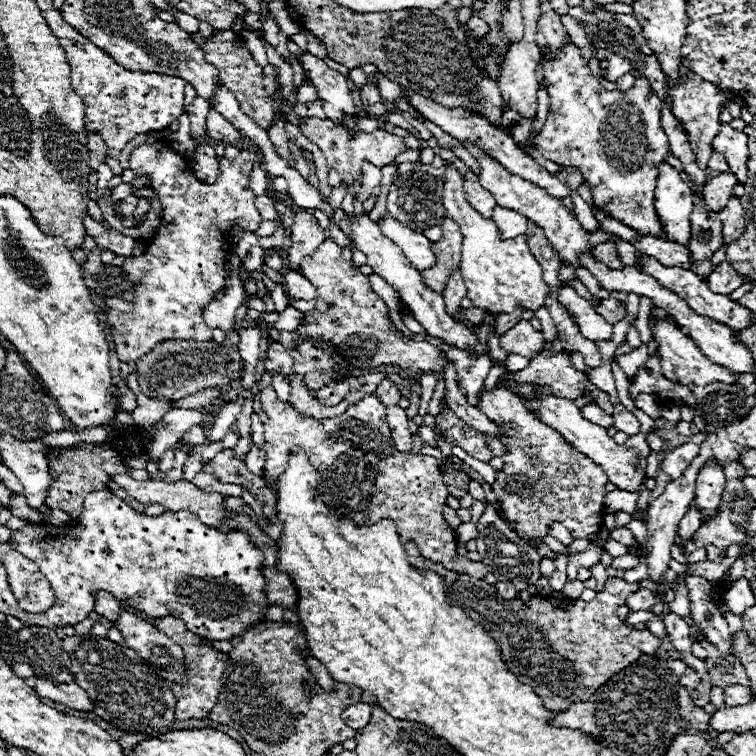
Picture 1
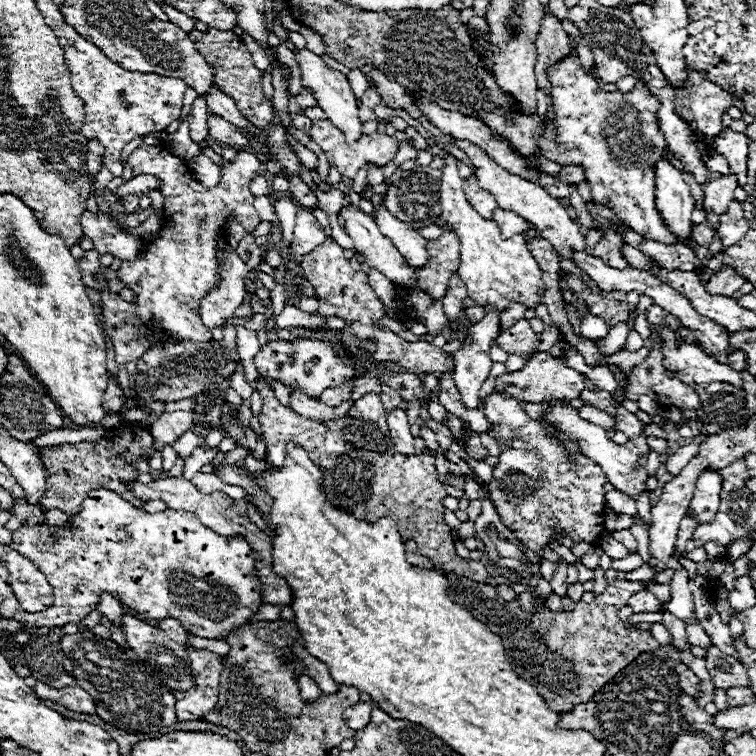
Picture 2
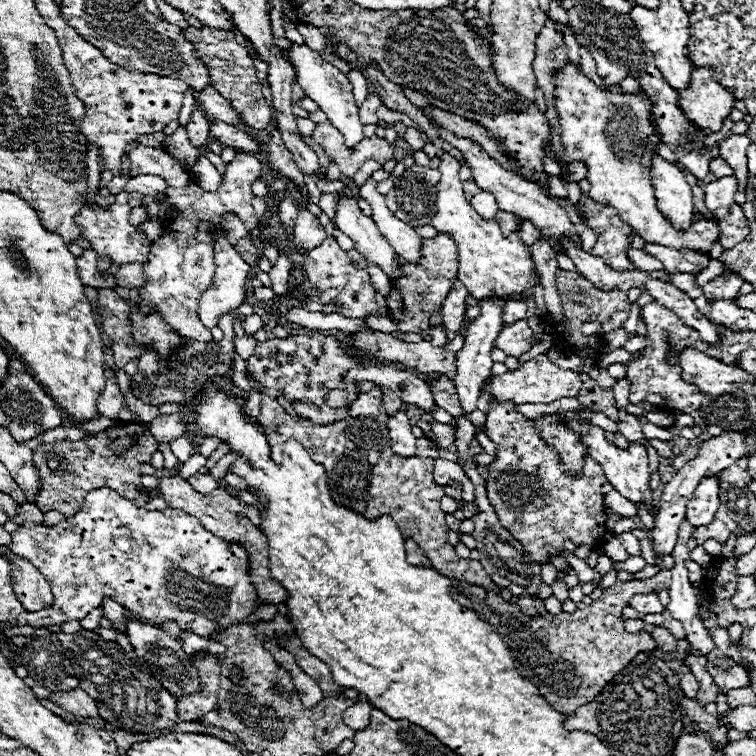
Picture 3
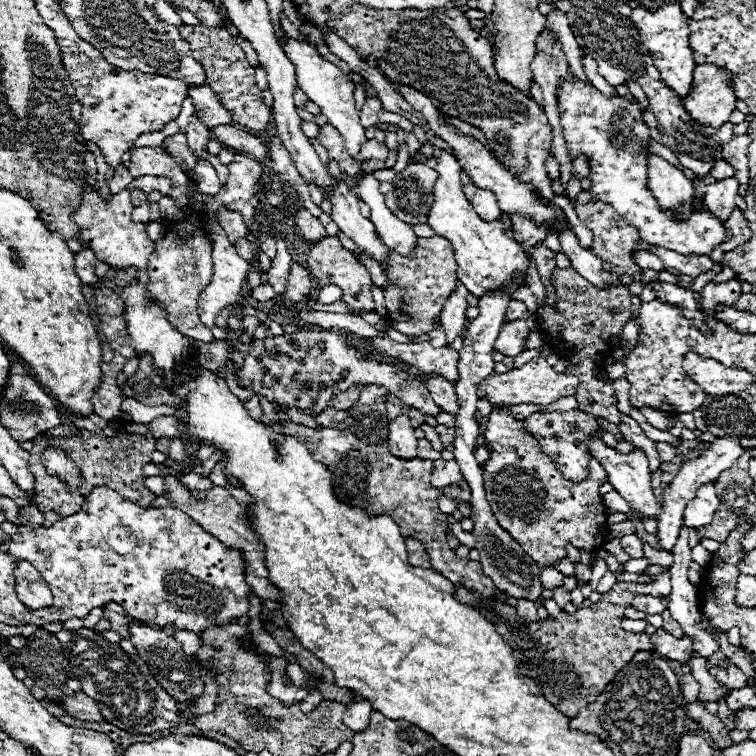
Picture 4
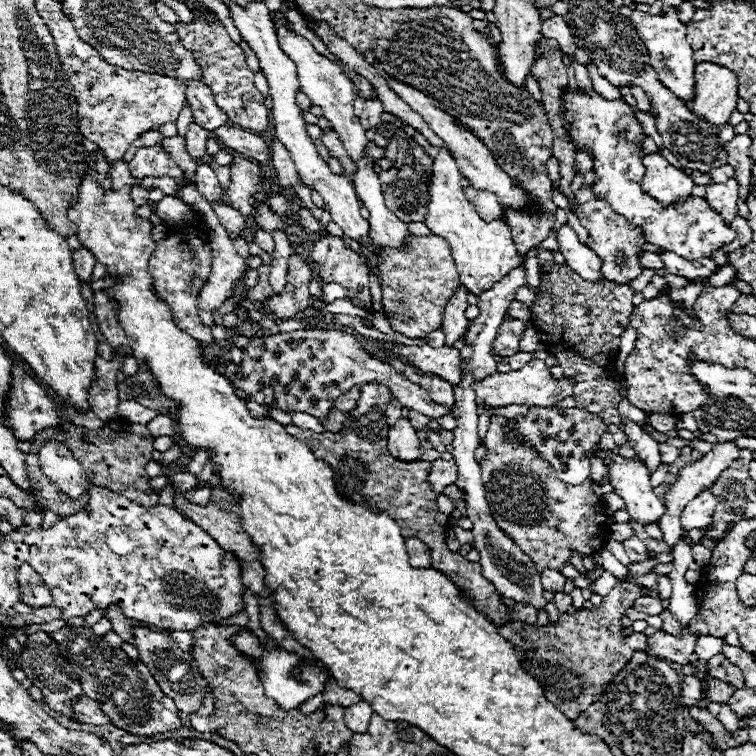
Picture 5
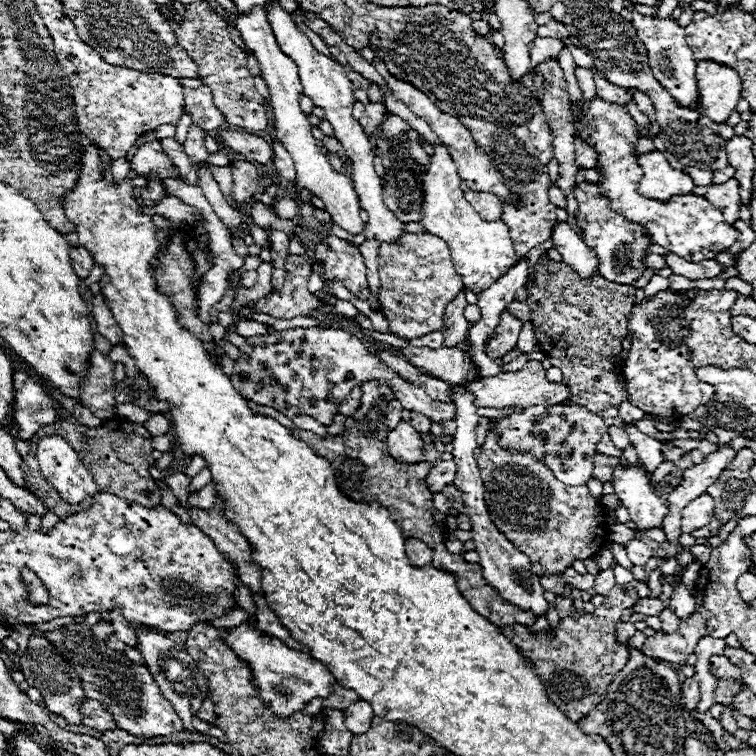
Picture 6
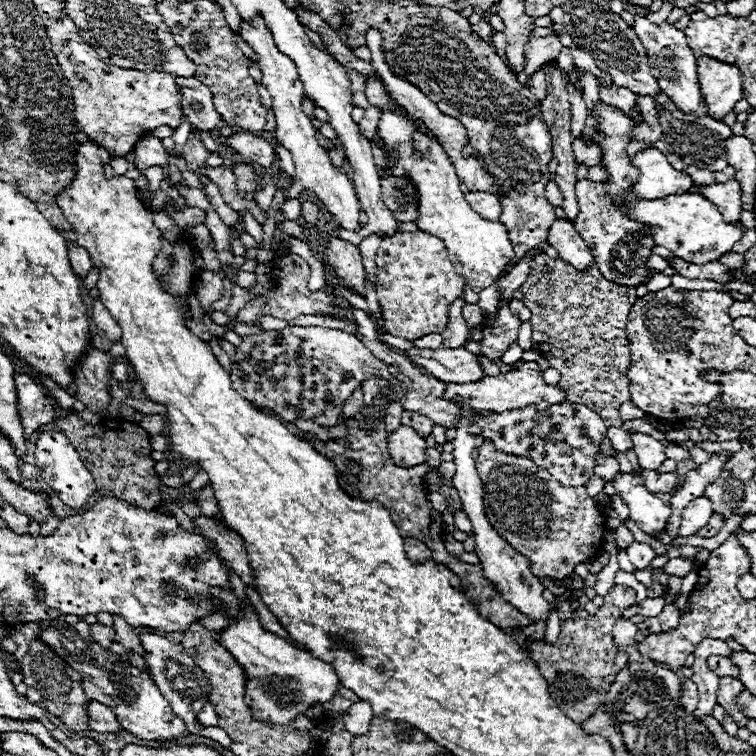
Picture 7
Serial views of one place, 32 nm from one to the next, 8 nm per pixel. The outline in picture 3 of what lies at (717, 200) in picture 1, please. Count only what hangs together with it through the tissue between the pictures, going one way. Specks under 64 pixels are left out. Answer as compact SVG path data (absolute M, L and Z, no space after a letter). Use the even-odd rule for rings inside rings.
M734 176L718 178L704 186L704 204L708 212L722 218L728 214L730 206L734 204L734 194L738 190L738 180Z

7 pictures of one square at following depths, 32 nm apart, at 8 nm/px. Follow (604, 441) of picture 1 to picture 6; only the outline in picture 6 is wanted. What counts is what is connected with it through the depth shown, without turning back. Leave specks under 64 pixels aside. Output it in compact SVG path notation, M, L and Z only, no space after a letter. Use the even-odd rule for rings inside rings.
M618 466L612 476L614 494L624 502L630 512L630 520L636 522L638 528L662 528L668 506L650 490L644 472L646 470L642 466L632 466L628 470Z

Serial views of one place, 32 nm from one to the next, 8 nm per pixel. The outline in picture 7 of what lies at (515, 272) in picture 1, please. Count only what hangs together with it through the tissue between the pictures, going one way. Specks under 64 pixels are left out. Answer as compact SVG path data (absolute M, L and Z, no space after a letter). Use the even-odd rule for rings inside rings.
M366 78L364 92L368 104L382 110L376 136L384 144L386 156L390 158L390 176L406 176L414 182L414 190L418 190L418 218L414 220L418 230L442 238L450 254L450 262L454 262L456 272L474 292L480 292L482 288L494 284L498 276L504 274L508 260L514 256L506 228L500 222L484 220L470 208L470 204L464 200L464 194L460 192L460 180L456 176L456 170L446 158L442 146L436 140L428 138L424 132L420 132L412 124L412 120L400 116L390 108L392 98L388 96L380 78Z

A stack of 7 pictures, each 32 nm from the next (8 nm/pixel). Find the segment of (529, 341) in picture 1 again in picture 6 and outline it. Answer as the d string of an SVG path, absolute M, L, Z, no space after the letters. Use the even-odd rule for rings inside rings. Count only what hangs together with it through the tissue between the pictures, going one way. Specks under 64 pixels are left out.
M502 310L502 322L498 322L494 330L494 338L486 342L486 354L490 354L490 358L502 358L508 350L516 346L520 328L522 328L522 322L514 318L508 310Z

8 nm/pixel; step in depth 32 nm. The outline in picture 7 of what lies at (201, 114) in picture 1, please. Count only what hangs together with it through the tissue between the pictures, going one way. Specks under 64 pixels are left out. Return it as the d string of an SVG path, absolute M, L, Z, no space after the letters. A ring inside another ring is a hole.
M190 134L188 142L186 142L184 150L182 150L182 156L184 156L184 160L186 160L186 168L188 168L190 172L198 172L198 170L204 166L206 158L210 156L210 152L204 148L204 144L200 142L198 136Z

